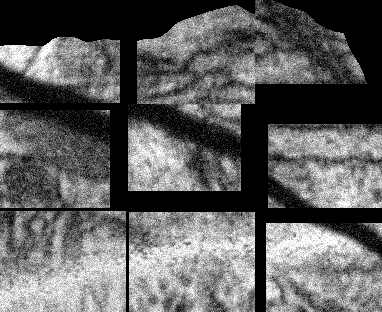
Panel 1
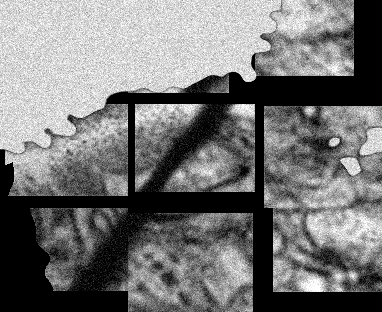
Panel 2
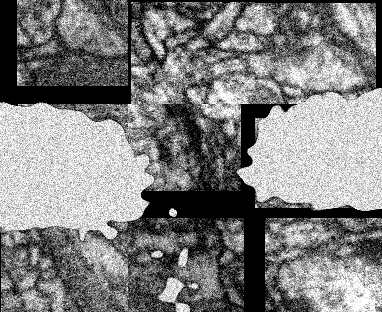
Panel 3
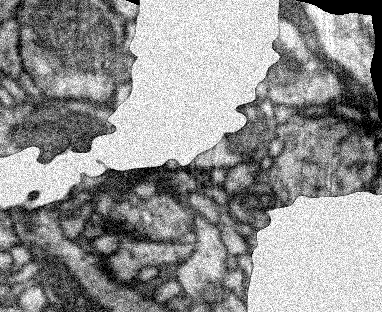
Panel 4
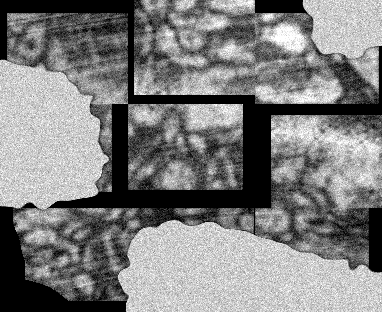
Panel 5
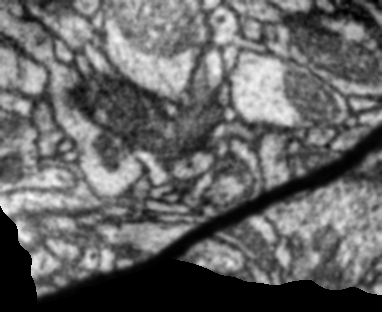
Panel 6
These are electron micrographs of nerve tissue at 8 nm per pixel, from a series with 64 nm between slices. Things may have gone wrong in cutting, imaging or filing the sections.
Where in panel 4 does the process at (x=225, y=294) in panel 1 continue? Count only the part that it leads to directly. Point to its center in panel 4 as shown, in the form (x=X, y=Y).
(x=208, y=267)

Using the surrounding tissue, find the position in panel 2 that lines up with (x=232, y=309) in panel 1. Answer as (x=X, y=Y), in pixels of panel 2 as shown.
(x=223, y=303)

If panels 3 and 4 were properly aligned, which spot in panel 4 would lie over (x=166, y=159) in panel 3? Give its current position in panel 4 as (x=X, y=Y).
(x=152, y=207)

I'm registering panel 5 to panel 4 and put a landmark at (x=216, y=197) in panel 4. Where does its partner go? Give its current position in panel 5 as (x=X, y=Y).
(x=230, y=159)

